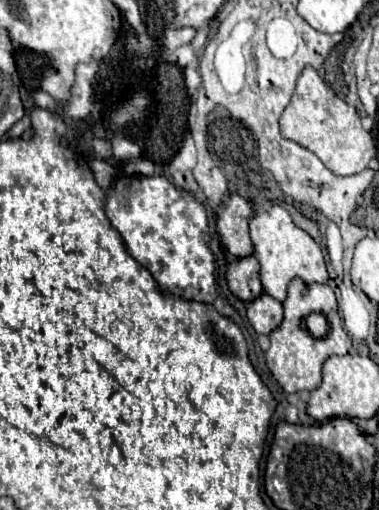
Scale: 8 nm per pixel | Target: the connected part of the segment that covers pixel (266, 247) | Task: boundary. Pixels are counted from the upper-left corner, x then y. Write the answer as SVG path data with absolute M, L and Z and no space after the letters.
M270 205L268 209L256 209L248 225L250 225L250 239L252 239L254 255L260 263L262 287L268 295L272 295L278 301L284 301L286 287L294 277L302 277L308 285L328 281L320 245L306 231L296 227L296 223L292 221L290 213L284 207Z

